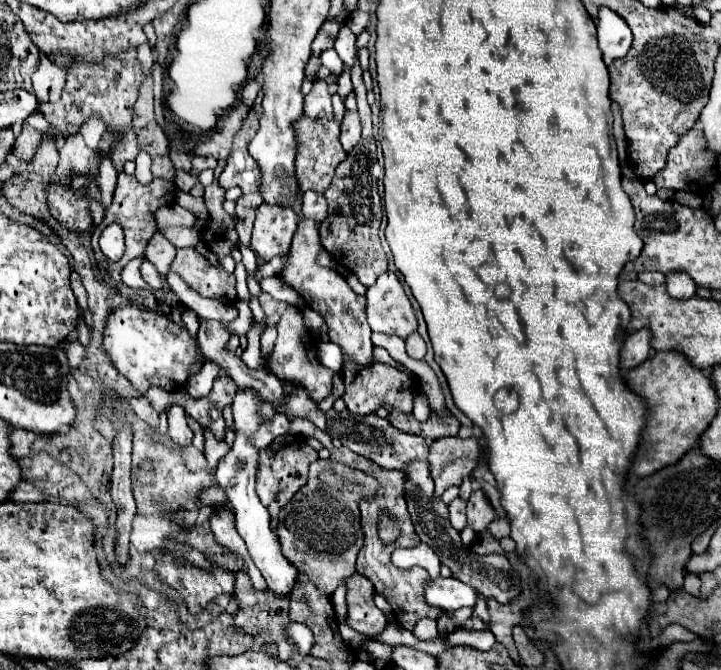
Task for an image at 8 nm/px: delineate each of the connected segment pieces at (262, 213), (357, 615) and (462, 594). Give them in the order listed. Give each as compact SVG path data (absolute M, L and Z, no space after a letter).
M259 206L253 226L251 250L263 262L269 262L273 256L285 256L291 246L291 238L299 224L299 216L293 210L277 206Z
M353 574L351 578L347 578L347 624L373 638L377 636L385 626L387 626L387 618L385 614L373 604L373 596L375 596L375 588L371 584L371 580L367 580L361 574Z
M437 578L425 584L425 600L443 612L457 610L461 606L475 606L475 590L457 578Z

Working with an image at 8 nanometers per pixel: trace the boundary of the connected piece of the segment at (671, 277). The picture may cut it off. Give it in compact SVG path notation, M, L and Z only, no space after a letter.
M675 270L667 272L665 282L667 282L667 292L673 298L691 298L695 294L695 282L685 272L675 272Z

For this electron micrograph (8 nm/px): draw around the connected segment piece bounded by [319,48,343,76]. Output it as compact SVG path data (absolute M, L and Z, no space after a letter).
M329 48L329 50L325 50L325 52L321 52L321 62L323 62L323 66L327 66L335 76L339 76L341 74L341 68L343 68L343 62L341 62L341 58L337 56L337 52L333 50L333 48Z

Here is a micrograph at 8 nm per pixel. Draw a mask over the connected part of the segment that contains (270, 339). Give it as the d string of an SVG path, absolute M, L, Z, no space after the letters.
M269 325L267 329L263 332L261 336L261 353L262 353L262 358L264 361L264 367L268 369L268 361L270 358L270 355L272 353L272 350L274 348L274 344L277 338L277 330L274 325Z

